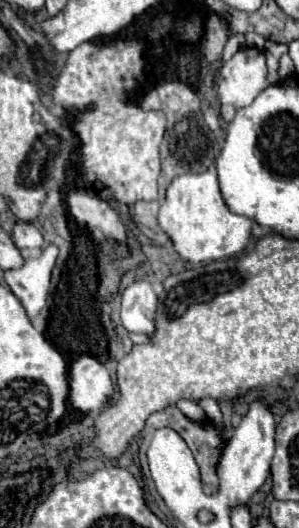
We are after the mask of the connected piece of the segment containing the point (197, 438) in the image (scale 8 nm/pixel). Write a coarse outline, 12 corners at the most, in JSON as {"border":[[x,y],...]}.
{"border":[[167,406],[145,430],[173,428],[191,448],[203,490],[219,490],[217,462],[225,440],[211,420],[189,420]]}

